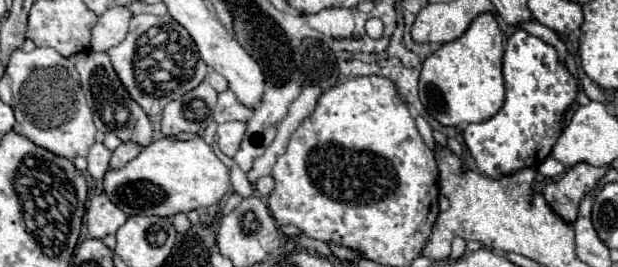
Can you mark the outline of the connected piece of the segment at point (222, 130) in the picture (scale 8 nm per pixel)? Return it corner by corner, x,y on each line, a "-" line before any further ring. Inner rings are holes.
223,122
217,126
217,144
223,154
231,158
235,156
241,138
245,136
245,128
247,128
245,122

